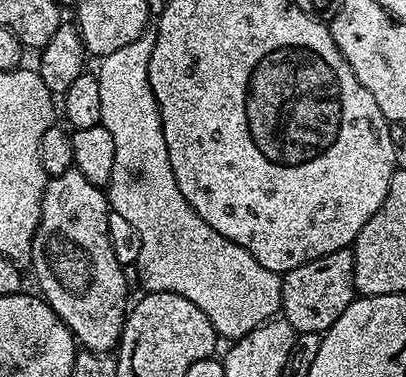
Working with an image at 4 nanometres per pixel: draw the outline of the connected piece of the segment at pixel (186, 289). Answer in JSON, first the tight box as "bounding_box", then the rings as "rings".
{"bounding_box":[95,30,281,342],"rings":[[[146,30],[135,42],[100,59],[99,70],[95,75],[99,82],[99,95],[102,99],[101,124],[111,133],[115,145],[115,161],[112,176],[107,185],[110,209],[122,215],[135,226],[139,234],[139,258],[135,265],[145,292],[174,292],[199,306],[211,322],[218,337],[232,342],[251,334],[261,324],[266,324],[281,312],[281,276],[259,266],[243,246],[223,238],[219,230],[211,230],[199,214],[183,198],[179,182],[171,170],[171,158],[167,154],[167,142],[161,129],[159,106],[149,81],[149,59],[155,50],[156,31]]]}

